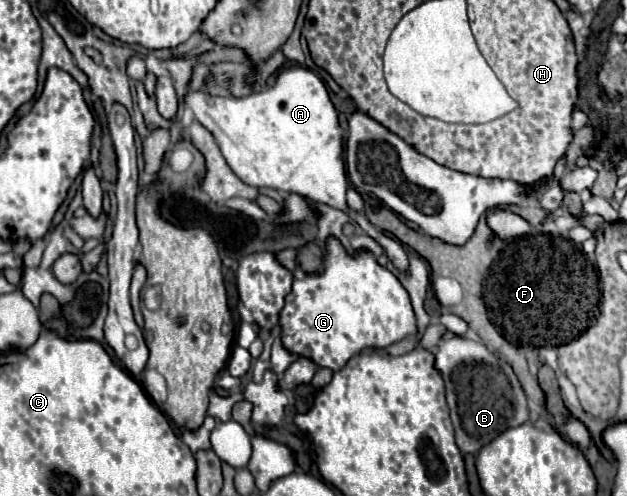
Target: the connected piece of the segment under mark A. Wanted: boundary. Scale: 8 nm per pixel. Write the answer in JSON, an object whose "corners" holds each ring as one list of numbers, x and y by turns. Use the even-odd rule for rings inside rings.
{"corners":[[289,66,285,68,275,86,267,88,263,92,255,92,245,98,221,98,221,96,209,96,205,92,193,92,189,90,183,96,183,102,187,108,193,110,195,118,215,136,227,164,231,170,245,182,257,188,275,188,283,192,297,192,305,198,311,198,313,202,327,204,333,208,339,208,351,216,355,224,363,228,367,236,371,236,387,254,387,258,395,264,395,268,405,270,407,268,407,252,401,242,385,236,381,230,377,230,363,214,349,210,345,192,347,192,347,176,345,176,345,162,343,162,343,136,337,120,337,110,333,108,325,84,305,66]]}

